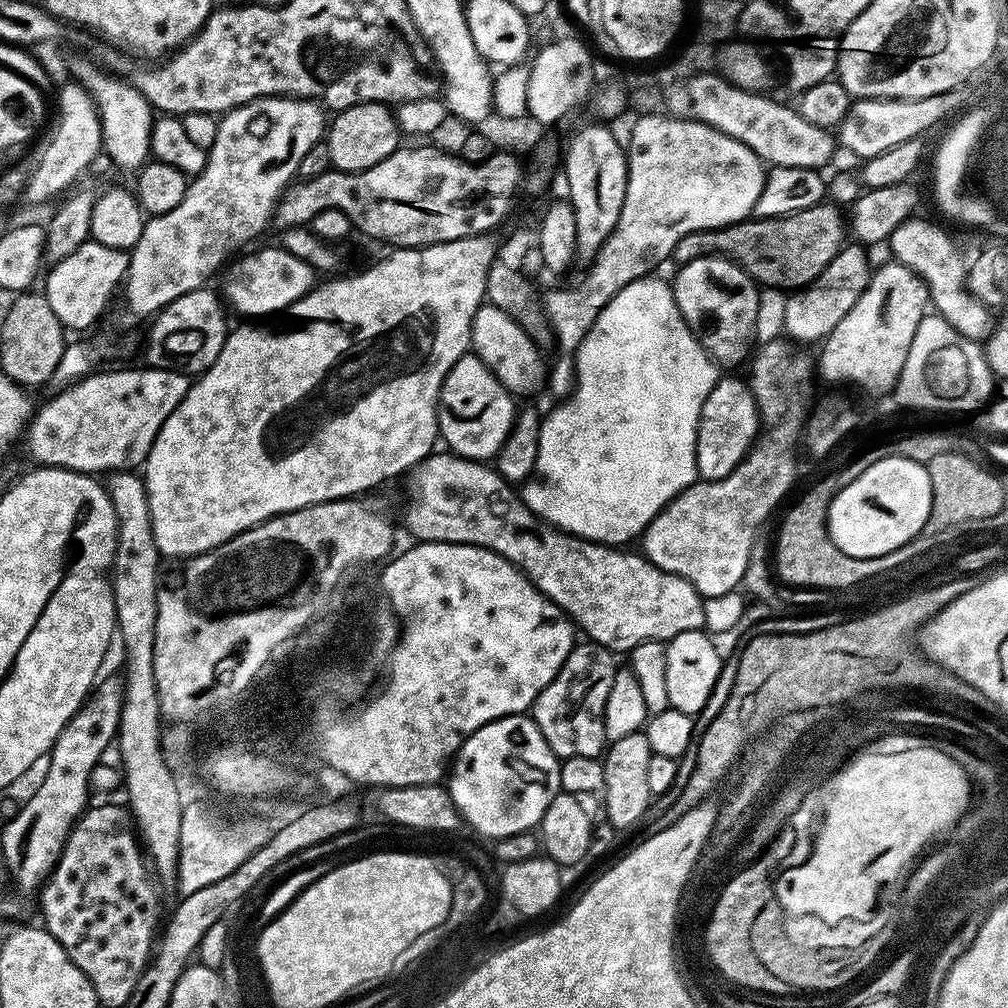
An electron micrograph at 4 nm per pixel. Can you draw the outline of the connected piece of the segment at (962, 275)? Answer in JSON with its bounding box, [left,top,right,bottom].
[886,219,994,342]

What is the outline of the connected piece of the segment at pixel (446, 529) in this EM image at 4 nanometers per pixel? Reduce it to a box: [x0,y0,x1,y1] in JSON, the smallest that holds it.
[404,451,705,654]

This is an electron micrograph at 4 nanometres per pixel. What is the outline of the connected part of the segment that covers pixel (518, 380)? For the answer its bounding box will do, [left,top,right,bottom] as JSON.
[471,302,546,397]

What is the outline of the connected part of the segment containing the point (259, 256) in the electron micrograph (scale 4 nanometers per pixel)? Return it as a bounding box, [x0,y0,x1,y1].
[222,246,317,318]

